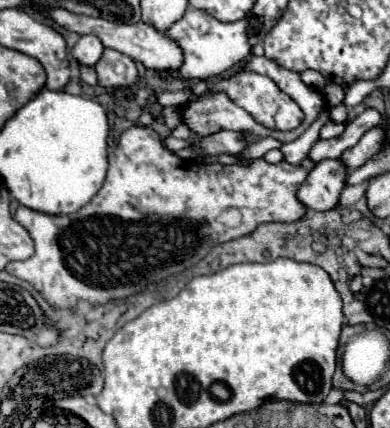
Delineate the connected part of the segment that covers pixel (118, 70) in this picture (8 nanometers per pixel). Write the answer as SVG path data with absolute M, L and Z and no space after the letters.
M104 49L104 55L94 69L98 73L100 87L106 87L106 89L114 89L122 85L130 87L138 79L134 61L114 49Z

